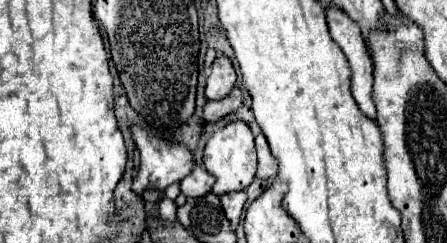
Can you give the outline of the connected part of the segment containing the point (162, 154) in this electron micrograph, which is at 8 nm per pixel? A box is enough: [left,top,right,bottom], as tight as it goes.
[130,124,196,194]

